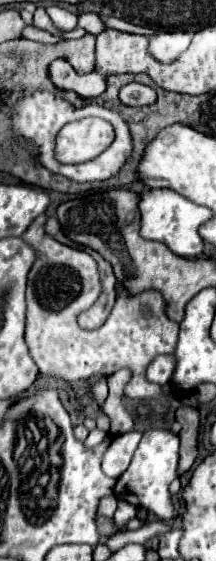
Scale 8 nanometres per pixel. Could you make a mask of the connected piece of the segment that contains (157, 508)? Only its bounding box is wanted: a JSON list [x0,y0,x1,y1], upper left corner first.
[114,426,180,520]

